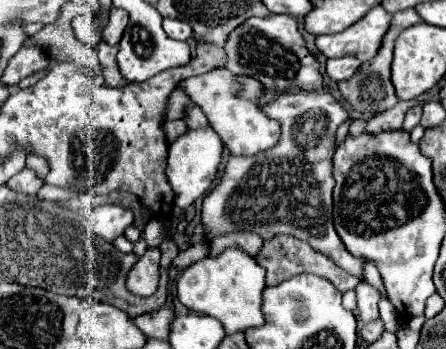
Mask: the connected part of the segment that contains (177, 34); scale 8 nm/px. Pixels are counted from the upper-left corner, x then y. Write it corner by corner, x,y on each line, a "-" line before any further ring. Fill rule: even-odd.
163,18
163,30
175,40
187,40
191,36
189,24
181,20
173,20
173,18

